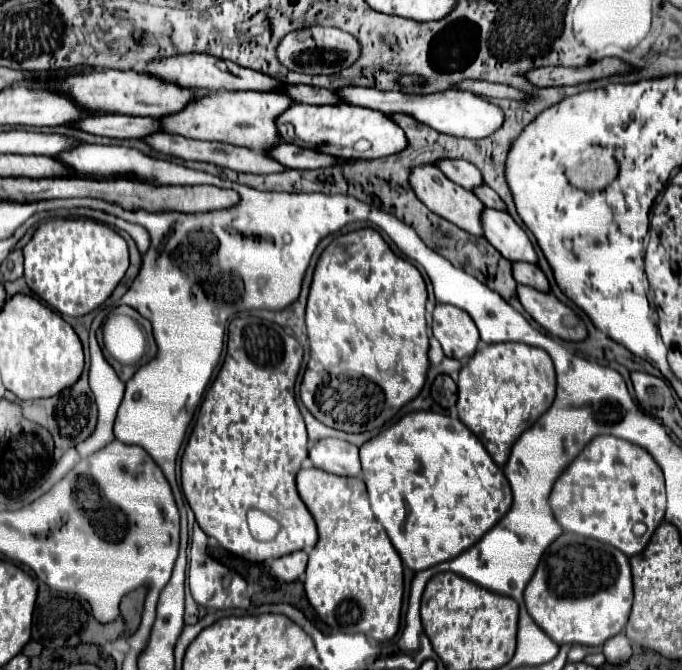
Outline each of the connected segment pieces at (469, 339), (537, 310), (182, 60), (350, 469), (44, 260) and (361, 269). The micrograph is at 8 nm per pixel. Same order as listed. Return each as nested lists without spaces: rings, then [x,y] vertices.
[[[436,304],[432,314],[432,334],[448,358],[470,358],[480,342],[478,328],[470,314],[450,304]]]
[[[518,286],[518,300],[524,310],[552,336],[574,342],[586,338],[588,332],[584,322],[554,294],[542,294],[538,290],[532,290],[530,286]]]
[[[178,54],[172,58],[164,60],[152,60],[146,68],[146,72],[166,78],[168,82],[176,82],[186,88],[196,88],[196,90],[208,90],[208,92],[218,92],[218,90],[256,90],[256,92],[276,92],[284,86],[284,82],[278,82],[276,78],[270,78],[262,72],[254,72],[248,68],[242,68],[238,64],[226,62],[224,68],[216,64],[218,60],[206,54]]]
[[[338,438],[318,440],[310,448],[310,460],[316,468],[336,476],[360,476],[358,448]]]
[[[54,218],[42,222],[22,252],[28,288],[64,316],[86,316],[98,308],[128,268],[126,240],[110,226],[94,220]]]
[[[362,228],[348,232],[344,236],[338,236],[336,240],[330,242],[330,246],[322,252],[316,270],[314,270],[314,280],[310,286],[310,296],[308,296],[308,306],[306,306],[306,326],[308,326],[308,338],[310,338],[310,360],[302,378],[300,386],[300,398],[304,406],[310,410],[310,414],[320,420],[322,424],[342,430],[342,432],[366,432],[366,430],[378,430],[382,428],[404,404],[414,400],[426,380],[428,372],[428,334],[426,334],[426,284],[422,274],[416,270],[414,264],[408,260],[396,256],[384,238],[374,230],[374,228]]]

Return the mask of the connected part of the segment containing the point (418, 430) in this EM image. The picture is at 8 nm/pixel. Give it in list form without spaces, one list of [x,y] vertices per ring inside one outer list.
[[[410,412],[396,424],[360,446],[362,480],[368,488],[372,512],[388,532],[404,566],[414,572],[446,562],[474,546],[512,506],[512,492],[504,472],[494,464],[482,442],[458,420],[438,412]]]

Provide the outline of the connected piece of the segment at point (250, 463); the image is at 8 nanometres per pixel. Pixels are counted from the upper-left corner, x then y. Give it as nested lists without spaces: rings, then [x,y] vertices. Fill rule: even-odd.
[[[238,316],[238,318],[234,318],[234,320],[230,322],[230,326],[228,326],[228,348],[226,348],[226,358],[224,358],[224,364],[222,364],[222,368],[220,368],[220,372],[218,372],[218,376],[216,376],[216,380],[212,382],[212,386],[208,388],[208,392],[206,392],[206,396],[204,396],[204,402],[202,402],[202,406],[200,406],[200,410],[198,410],[198,416],[196,416],[196,426],[192,428],[192,434],[190,434],[190,438],[188,438],[188,444],[186,444],[184,454],[182,454],[181,457],[181,487],[186,500],[188,500],[188,504],[190,504],[190,508],[192,508],[192,512],[194,512],[196,522],[200,524],[200,528],[204,530],[204,534],[206,534],[206,536],[216,538],[216,540],[218,540],[218,544],[220,544],[222,548],[226,548],[228,552],[232,552],[232,554],[236,554],[236,556],[240,556],[240,558],[244,558],[244,560],[248,560],[248,562],[264,562],[264,560],[272,560],[272,558],[286,556],[286,554],[296,552],[296,550],[306,550],[306,552],[310,552],[310,550],[316,546],[316,542],[318,542],[318,532],[316,524],[314,524],[314,518],[312,518],[312,514],[308,512],[306,504],[300,500],[298,490],[296,490],[296,474],[298,474],[298,470],[300,470],[302,462],[308,458],[308,436],[306,436],[306,426],[304,426],[302,414],[300,414],[300,410],[298,410],[298,406],[296,406],[296,400],[294,400],[294,384],[296,384],[296,376],[298,376],[300,364],[302,364],[302,346],[298,344],[298,340],[296,340],[294,336],[286,334],[286,330],[284,330],[282,326],[278,326],[278,324],[274,324],[274,322],[268,322],[268,320],[262,320],[262,318],[254,318],[254,316]],[[250,534],[254,534],[254,538],[258,538],[258,540],[270,540],[270,538],[274,538],[276,534],[278,534],[278,538],[276,538],[276,540],[272,540],[272,542],[256,542]]]

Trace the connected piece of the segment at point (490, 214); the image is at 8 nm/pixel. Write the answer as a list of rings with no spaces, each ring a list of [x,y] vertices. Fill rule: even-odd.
[[[486,208],[482,214],[484,238],[510,262],[536,264],[538,256],[528,234],[506,212]]]

